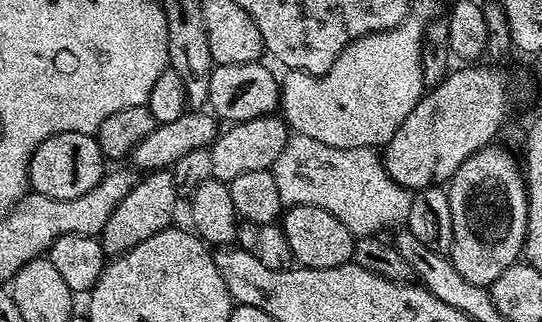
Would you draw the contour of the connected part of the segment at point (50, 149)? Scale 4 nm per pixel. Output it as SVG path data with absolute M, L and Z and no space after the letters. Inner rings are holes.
M63 131L35 147L29 160L29 189L51 199L79 199L79 195L87 195L87 191L95 188L106 172L107 159L94 134Z

